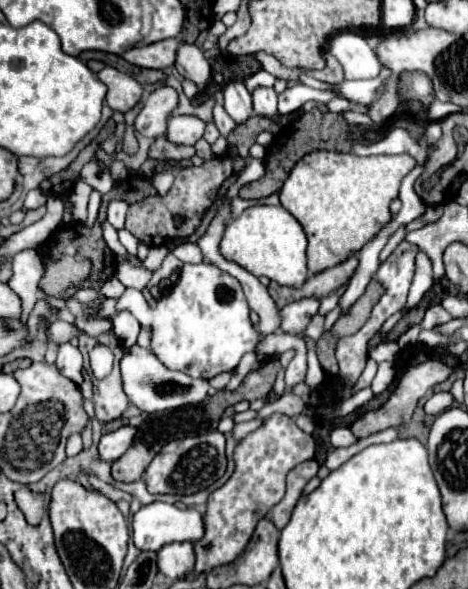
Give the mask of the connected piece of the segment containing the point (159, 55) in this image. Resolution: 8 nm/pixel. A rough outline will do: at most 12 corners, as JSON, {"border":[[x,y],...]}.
{"border":[[180,40],[136,46],[122,58],[140,68],[174,66]]}

